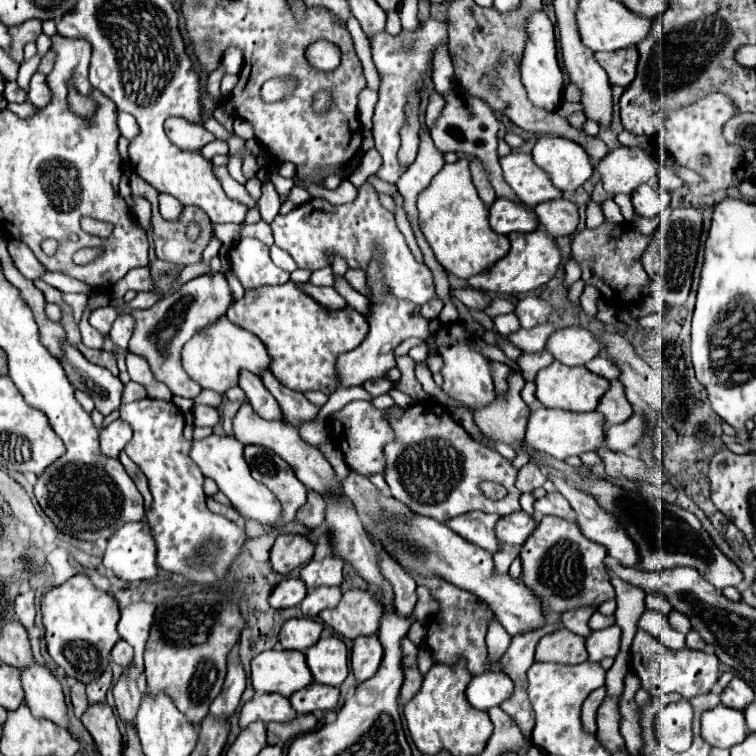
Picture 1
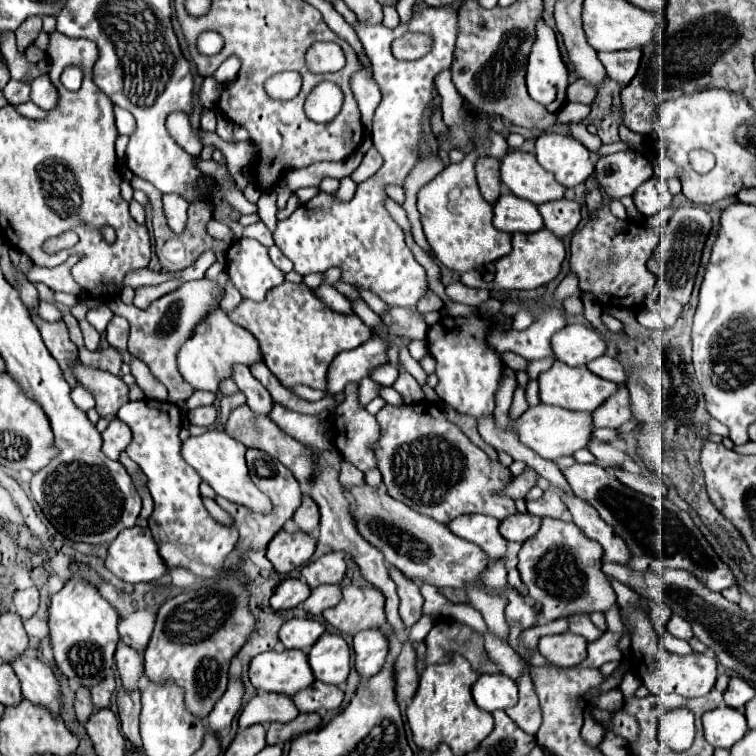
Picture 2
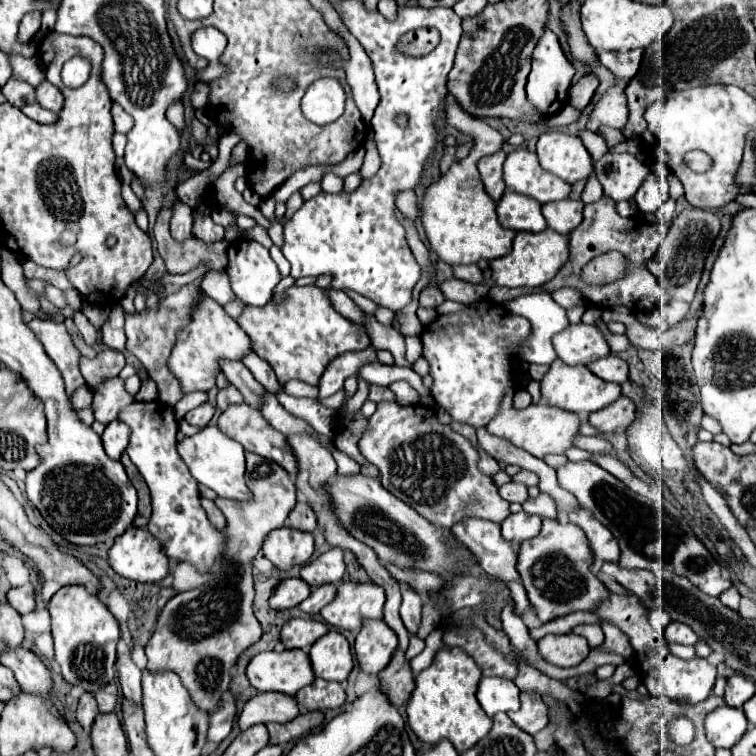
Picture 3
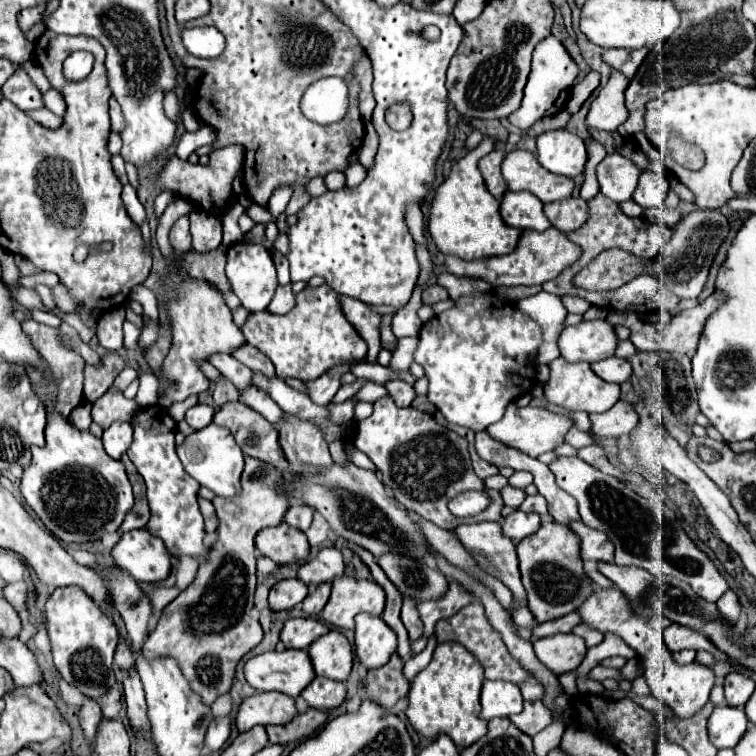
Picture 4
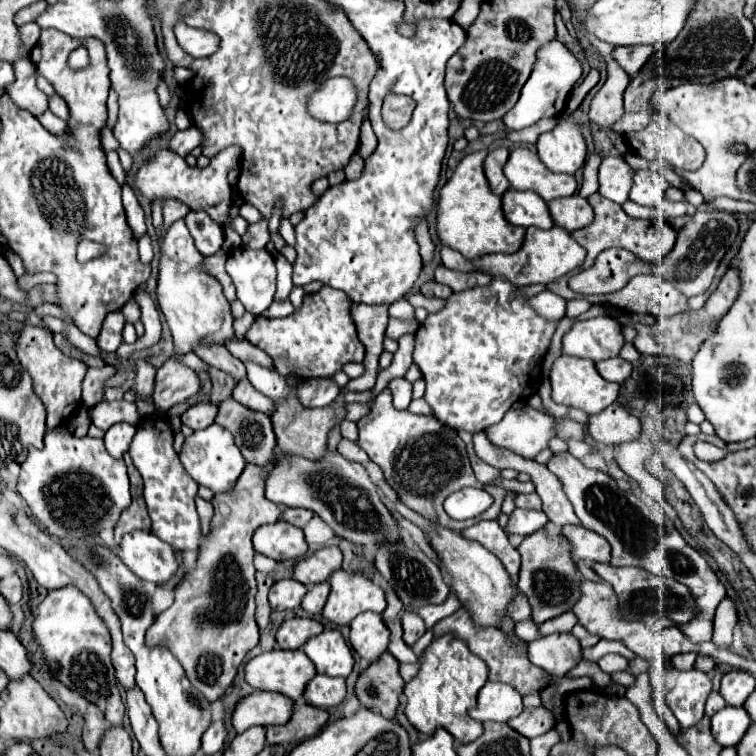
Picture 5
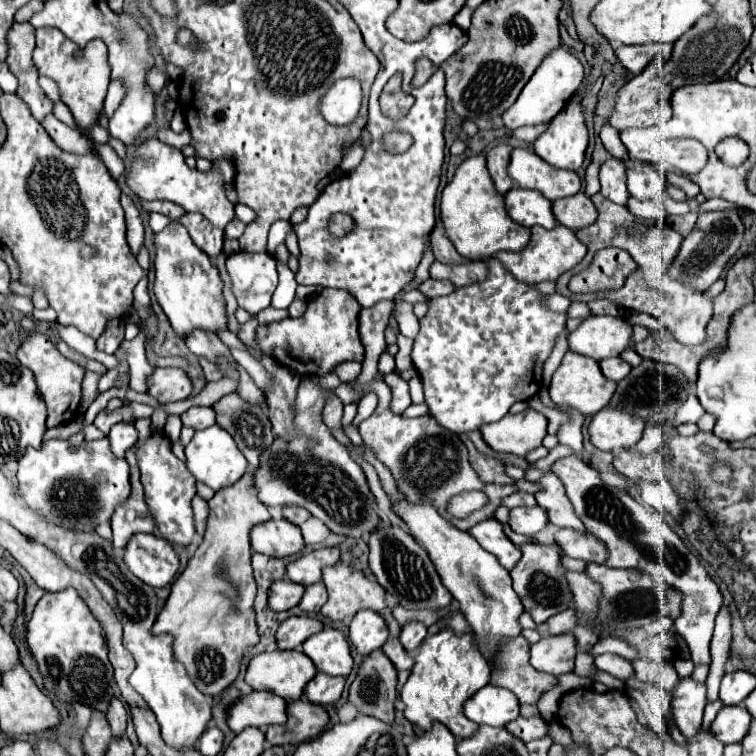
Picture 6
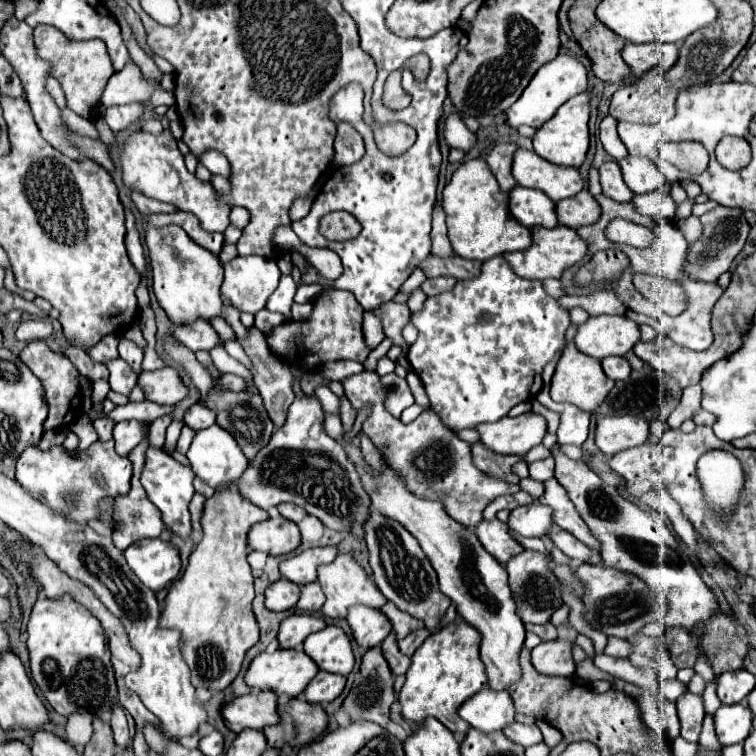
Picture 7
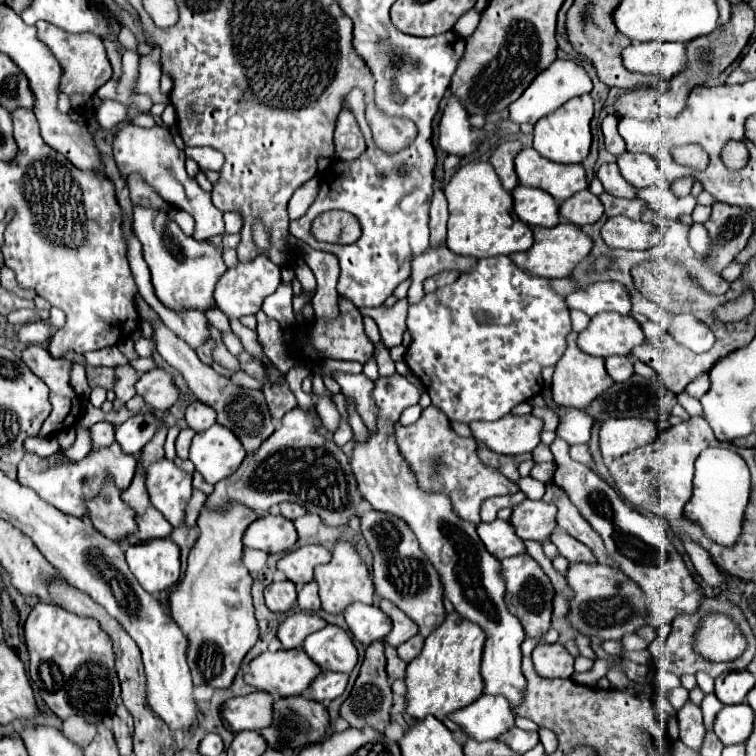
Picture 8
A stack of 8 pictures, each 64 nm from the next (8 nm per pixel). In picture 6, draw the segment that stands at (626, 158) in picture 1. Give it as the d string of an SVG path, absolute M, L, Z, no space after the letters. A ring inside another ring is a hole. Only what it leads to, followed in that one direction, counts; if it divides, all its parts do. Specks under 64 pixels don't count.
M608 158L600 166L600 194L616 204L626 204L630 198L626 188L626 168L618 158Z

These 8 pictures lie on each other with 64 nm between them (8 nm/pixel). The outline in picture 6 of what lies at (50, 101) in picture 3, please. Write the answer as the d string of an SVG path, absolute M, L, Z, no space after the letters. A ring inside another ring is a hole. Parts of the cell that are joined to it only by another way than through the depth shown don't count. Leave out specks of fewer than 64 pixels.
M62 100L54 102L54 116L56 116L58 120L62 120L64 124L72 126L72 128L78 128L78 126L76 126L76 122L74 122L74 118L72 118L72 112L68 110L68 106L66 106Z

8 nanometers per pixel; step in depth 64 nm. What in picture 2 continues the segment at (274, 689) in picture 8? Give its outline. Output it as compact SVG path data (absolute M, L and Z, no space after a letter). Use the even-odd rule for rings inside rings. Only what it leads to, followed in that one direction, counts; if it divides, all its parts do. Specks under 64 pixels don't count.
M302 650L262 652L250 662L248 676L256 690L278 692L286 696L294 696L314 682L314 674Z

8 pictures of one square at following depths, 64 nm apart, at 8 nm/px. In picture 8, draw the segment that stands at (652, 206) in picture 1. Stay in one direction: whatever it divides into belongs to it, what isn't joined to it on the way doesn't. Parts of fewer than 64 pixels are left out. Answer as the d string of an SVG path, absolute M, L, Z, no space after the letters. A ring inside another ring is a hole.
M626 152L626 154L618 156L616 164L618 164L624 180L628 180L638 190L652 186L658 178L658 164L648 154Z

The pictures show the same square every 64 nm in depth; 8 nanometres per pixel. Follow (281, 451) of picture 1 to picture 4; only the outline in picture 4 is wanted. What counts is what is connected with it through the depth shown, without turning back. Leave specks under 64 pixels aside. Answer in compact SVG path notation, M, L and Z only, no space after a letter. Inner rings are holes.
M228 402L216 412L214 422L232 432L246 456L272 464L282 472L288 470L288 460L284 460L284 452L280 452L280 442L276 440L276 428L250 406Z

